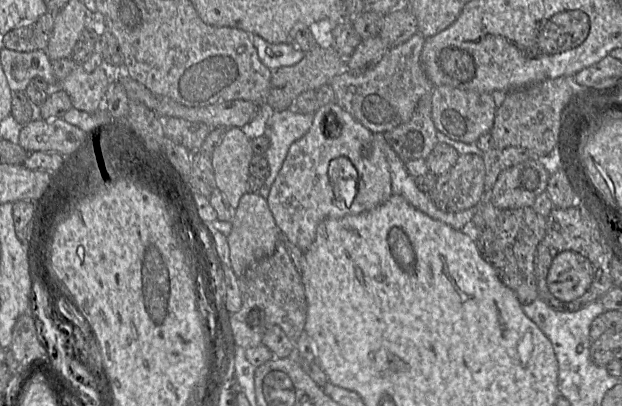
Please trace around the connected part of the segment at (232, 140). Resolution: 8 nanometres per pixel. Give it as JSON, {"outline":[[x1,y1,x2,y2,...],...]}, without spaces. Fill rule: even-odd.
{"outline":[[239,127,226,129,222,142,211,154,216,188,226,196,234,209,238,207,241,196,248,192,249,165,253,155,251,137]]}

